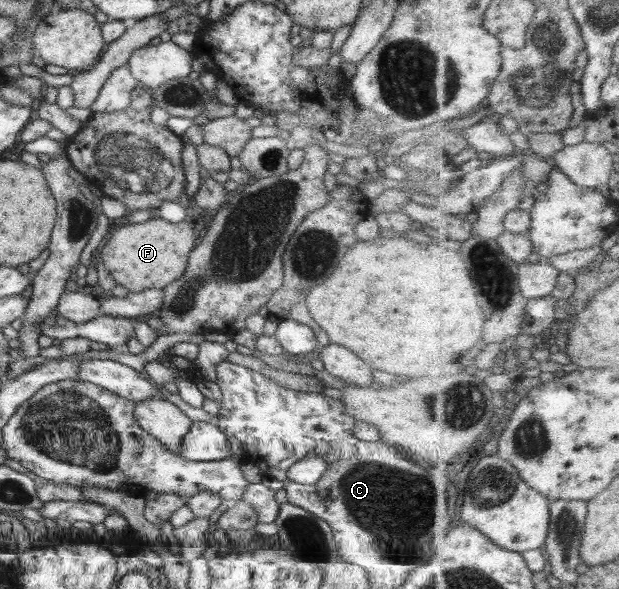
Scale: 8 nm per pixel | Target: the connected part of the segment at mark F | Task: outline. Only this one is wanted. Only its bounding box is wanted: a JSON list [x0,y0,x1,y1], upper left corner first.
[98,216,196,293]

